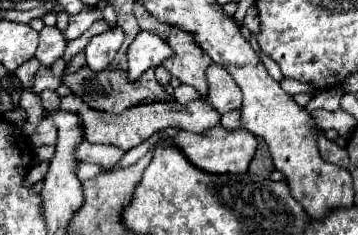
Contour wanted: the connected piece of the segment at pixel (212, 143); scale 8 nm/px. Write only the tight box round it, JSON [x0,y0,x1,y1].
[170,125,256,175]

